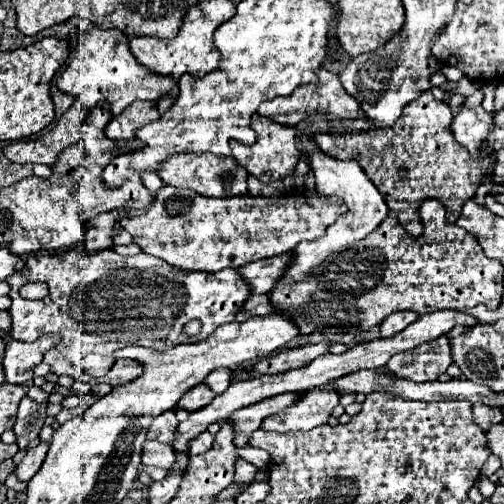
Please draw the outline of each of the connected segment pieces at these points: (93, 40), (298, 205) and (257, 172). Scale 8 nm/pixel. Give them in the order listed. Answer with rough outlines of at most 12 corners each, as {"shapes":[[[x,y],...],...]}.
{"shapes":[[[119,29],[79,33],[57,87],[117,117],[133,101],[177,99]],[[171,185],[121,217],[173,267],[283,255],[347,212],[321,195],[211,199]],[[297,131],[283,143],[231,141],[235,161],[263,183],[293,175]]]}

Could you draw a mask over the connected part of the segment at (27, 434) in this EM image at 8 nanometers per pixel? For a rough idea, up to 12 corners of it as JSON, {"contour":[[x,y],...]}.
{"contour":[[25,397],[15,421],[19,451],[39,437],[47,403]]}

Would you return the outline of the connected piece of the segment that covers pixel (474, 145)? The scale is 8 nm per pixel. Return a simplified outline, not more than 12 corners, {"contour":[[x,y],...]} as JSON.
{"contour":[[461,107],[451,131],[471,157],[493,129],[483,107]]}

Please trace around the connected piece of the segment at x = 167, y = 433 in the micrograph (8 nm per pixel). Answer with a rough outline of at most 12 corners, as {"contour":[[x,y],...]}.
{"contour":[[173,409],[149,425],[147,439],[171,443],[177,421]]}

